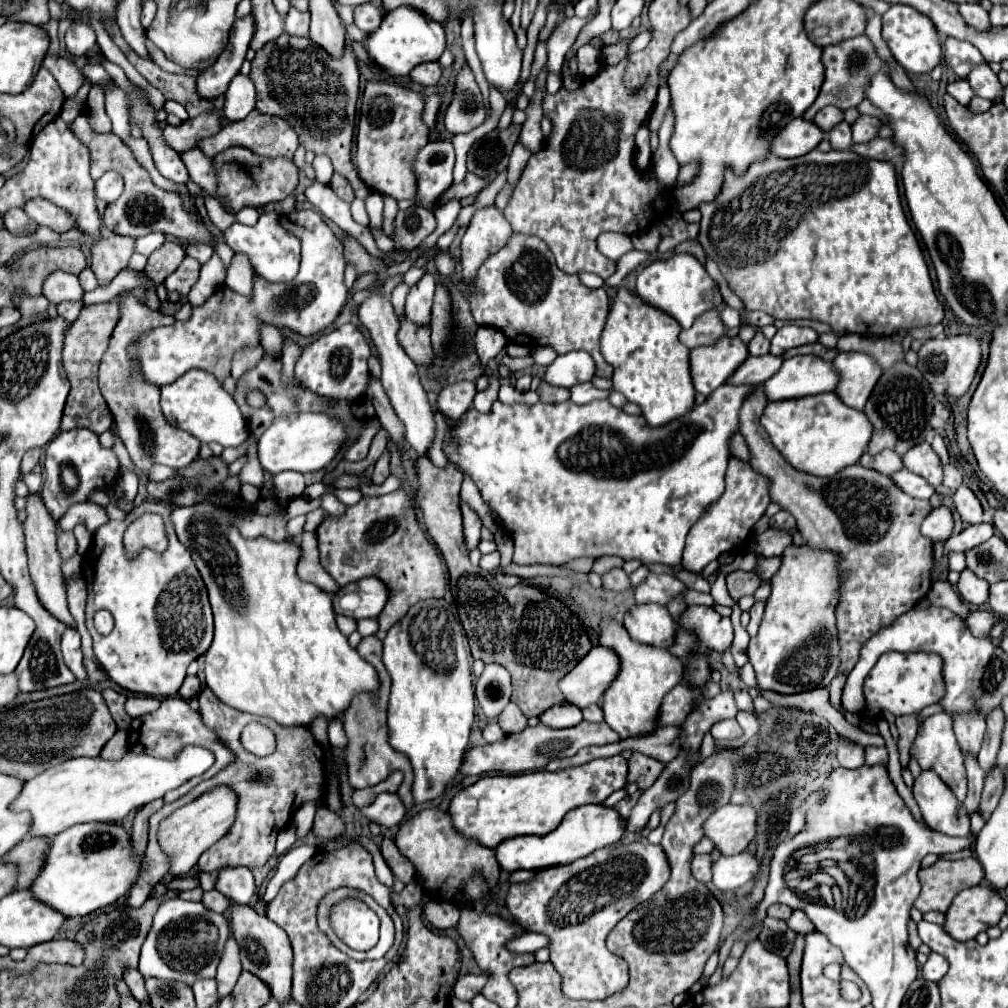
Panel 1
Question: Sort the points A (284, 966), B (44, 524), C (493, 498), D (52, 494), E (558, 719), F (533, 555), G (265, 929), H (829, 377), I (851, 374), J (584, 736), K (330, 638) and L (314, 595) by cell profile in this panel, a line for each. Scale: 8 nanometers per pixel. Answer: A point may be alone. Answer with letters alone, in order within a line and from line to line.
A G
B
C F
D
E
H
I
J
K L

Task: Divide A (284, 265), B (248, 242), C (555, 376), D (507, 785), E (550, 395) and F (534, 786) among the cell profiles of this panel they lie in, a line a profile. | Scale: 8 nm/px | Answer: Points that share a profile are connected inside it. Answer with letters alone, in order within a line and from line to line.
A B
C
D F
E

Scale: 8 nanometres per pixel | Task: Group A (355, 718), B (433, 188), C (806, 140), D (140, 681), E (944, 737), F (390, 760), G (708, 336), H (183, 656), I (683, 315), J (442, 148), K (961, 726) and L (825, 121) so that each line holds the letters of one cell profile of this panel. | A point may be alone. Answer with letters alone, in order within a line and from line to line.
A F
B J
C
D H
E
G
I
K
L

